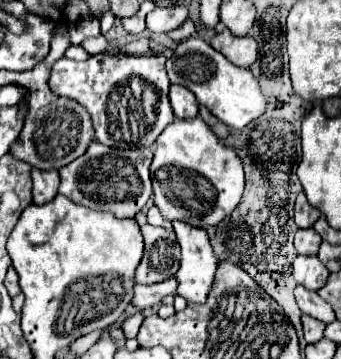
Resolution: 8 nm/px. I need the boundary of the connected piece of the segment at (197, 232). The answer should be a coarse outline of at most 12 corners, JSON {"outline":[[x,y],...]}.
{"outline":[[174,221],[182,247],[176,295],[204,303],[218,259],[204,229]]}

